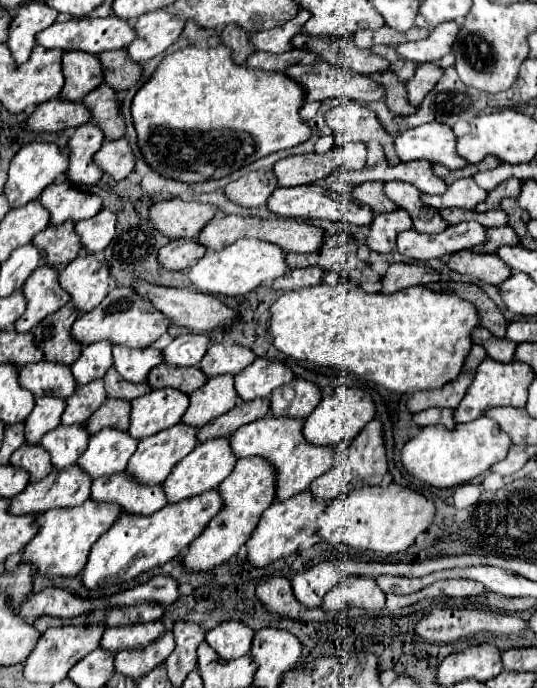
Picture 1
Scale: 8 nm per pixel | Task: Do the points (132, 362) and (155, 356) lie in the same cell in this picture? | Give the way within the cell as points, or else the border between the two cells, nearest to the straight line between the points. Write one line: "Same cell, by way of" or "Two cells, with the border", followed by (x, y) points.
Same cell, by way of (144, 362)

